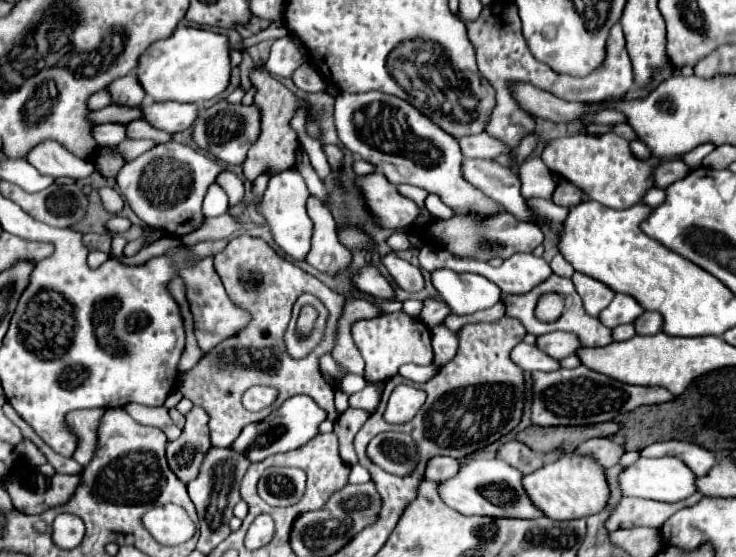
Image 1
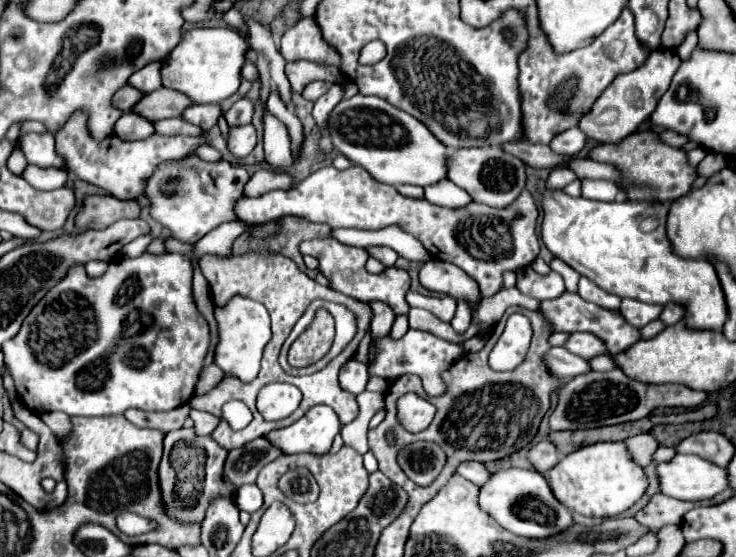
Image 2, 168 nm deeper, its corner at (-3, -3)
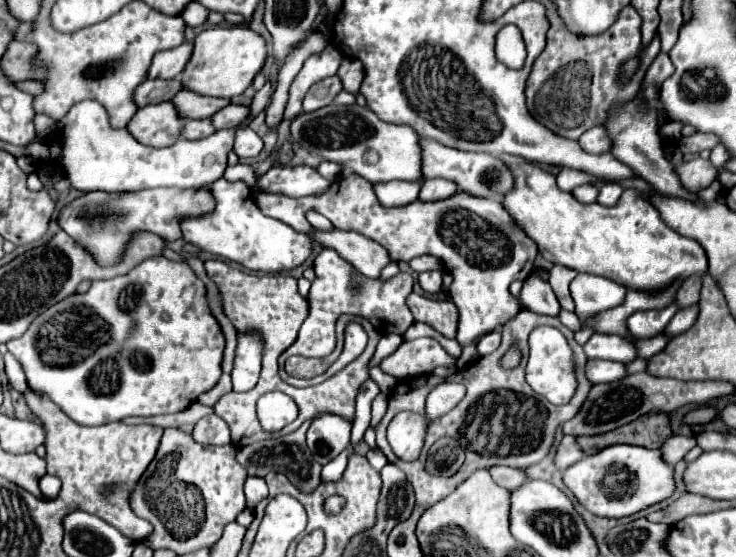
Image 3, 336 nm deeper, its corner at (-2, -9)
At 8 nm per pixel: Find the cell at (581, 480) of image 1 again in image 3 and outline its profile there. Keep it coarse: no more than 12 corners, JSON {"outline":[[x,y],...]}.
{"outline":[[630,444],[584,456],[564,484],[604,518],[670,498],[674,466]]}

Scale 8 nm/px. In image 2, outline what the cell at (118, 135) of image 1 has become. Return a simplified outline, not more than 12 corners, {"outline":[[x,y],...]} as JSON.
{"outline":[[125,112],[113,128],[121,140],[141,140],[153,134],[153,124]]}

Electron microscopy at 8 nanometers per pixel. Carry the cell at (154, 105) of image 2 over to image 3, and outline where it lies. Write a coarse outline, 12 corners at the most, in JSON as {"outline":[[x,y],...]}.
{"outline":[[182,90],[174,106],[182,118],[210,118],[230,104]]}

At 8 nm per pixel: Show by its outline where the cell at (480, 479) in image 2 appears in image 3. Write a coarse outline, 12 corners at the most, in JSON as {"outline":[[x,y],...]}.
{"outline":[[508,466],[488,468],[494,482],[516,490],[528,482],[522,468]]}

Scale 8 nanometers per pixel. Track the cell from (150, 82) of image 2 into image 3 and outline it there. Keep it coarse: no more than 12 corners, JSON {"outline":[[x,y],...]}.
{"outline":[[192,42],[152,60],[148,78],[176,78],[186,68]]}

